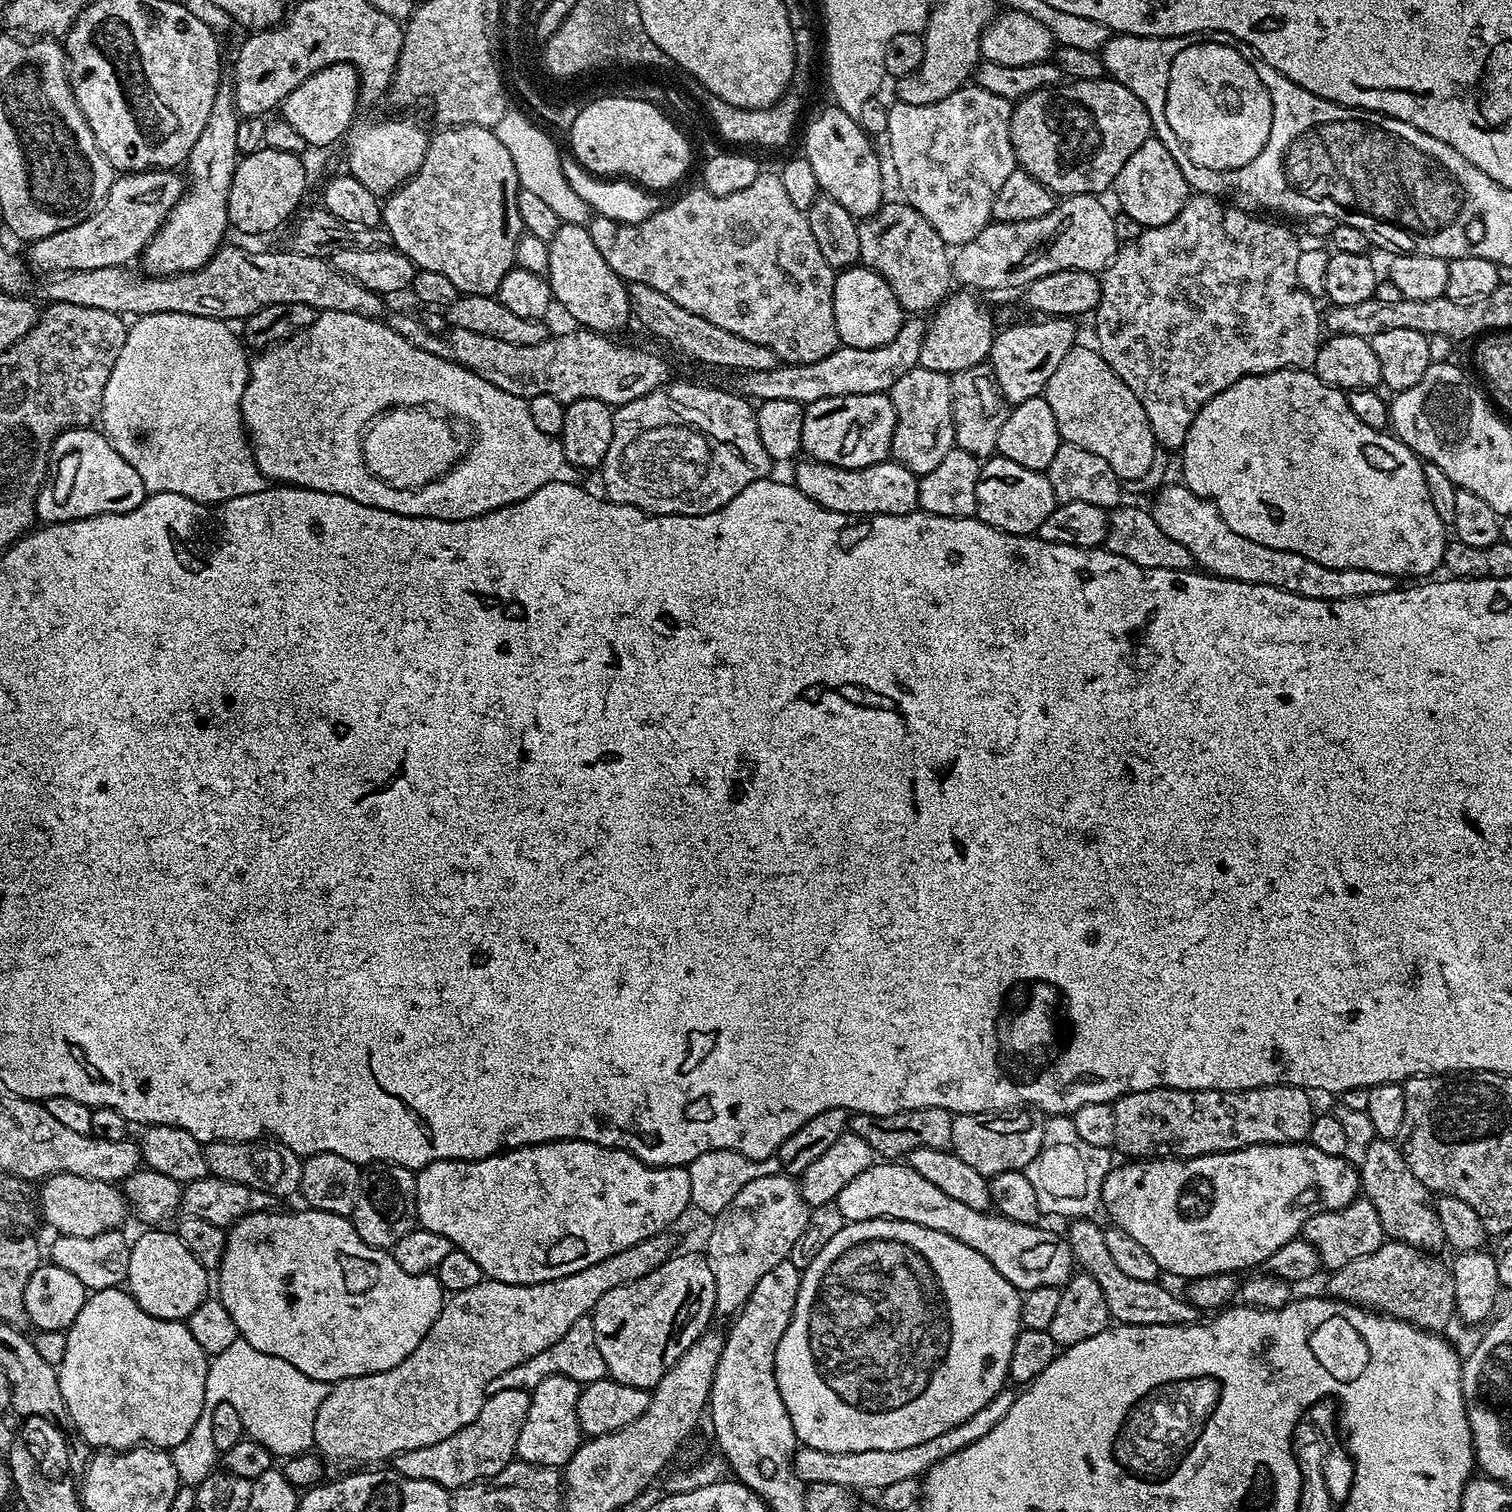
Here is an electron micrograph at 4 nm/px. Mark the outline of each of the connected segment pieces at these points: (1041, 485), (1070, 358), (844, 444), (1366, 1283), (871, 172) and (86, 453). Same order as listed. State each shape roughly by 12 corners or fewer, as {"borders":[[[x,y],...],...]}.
{"borders":[[[980,466],[975,519],[1039,533],[1058,501],[1044,472]],[[1073,346],[1042,393],[1061,441],[1147,477],[1142,402],[1095,347]],[[892,397],[818,398],[800,447],[839,468],[883,464]],[[1388,1240],[1327,1277],[1327,1295],[1443,1333],[1447,1263]],[[835,106],[804,132],[821,193],[857,218],[886,200],[880,160]],[[69,428],[36,500],[41,521],[129,512],[146,499],[103,431]]]}

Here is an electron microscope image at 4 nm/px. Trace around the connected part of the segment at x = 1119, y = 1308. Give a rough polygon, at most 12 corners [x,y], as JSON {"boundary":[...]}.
{"boundary":[[1076,1218],[1072,1258],[1102,1286],[1121,1324],[1195,1324],[1197,1309],[1160,1282],[1114,1266],[1104,1231]]}

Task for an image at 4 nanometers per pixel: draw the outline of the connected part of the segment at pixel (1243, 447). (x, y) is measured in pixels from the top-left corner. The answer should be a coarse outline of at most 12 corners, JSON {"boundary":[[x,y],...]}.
{"boundary":[[1315,371],[1222,390],[1182,483],[1250,542],[1428,578],[1424,464]]}

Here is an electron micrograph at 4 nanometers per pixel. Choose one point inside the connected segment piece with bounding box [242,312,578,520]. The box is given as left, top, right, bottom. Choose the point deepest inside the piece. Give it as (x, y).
(306, 401)

